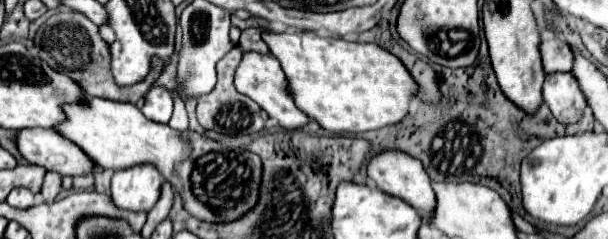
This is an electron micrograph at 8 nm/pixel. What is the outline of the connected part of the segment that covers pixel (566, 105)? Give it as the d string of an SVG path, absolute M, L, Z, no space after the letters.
M572 73L546 75L544 101L546 95L554 117L562 125L574 125L588 109L588 101L584 101L584 93L580 93L580 85L576 85L576 77L572 77Z

